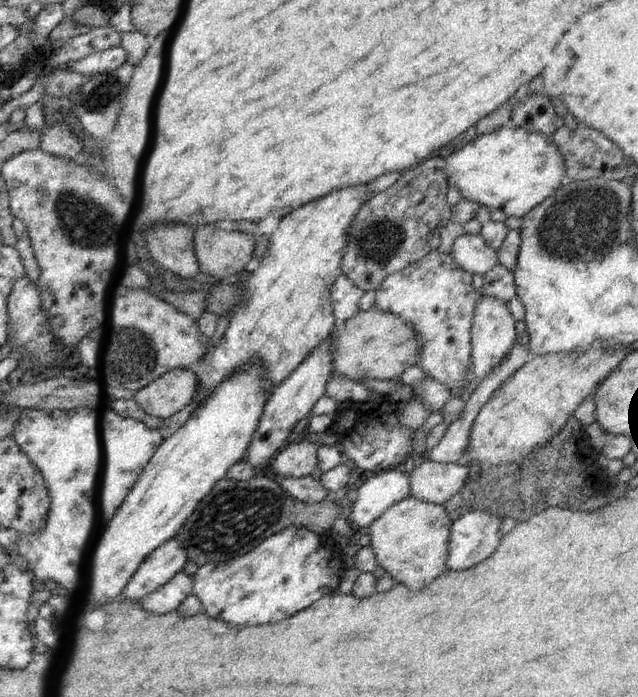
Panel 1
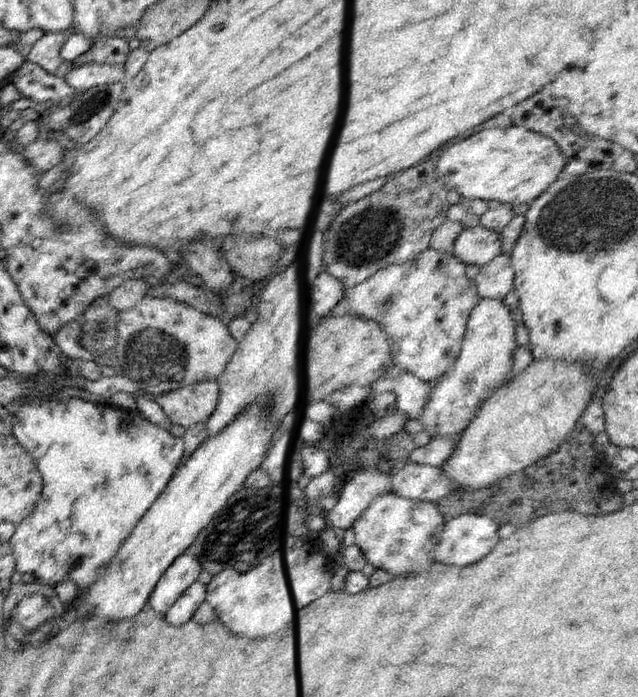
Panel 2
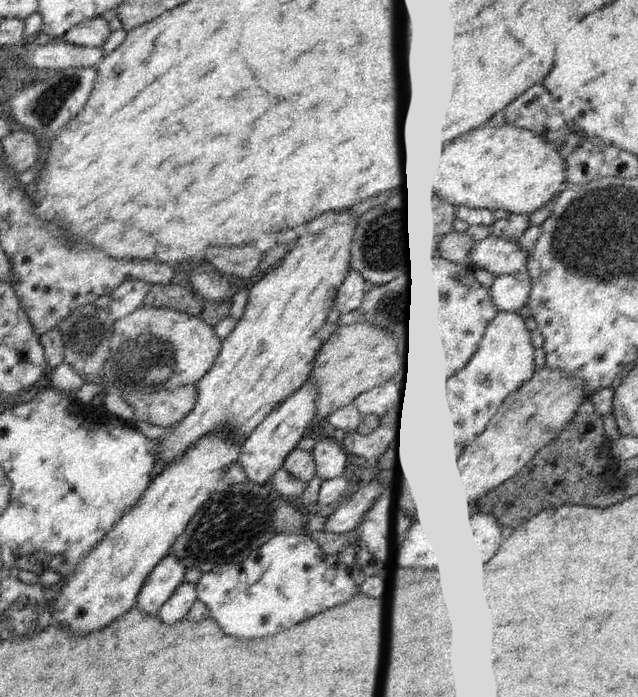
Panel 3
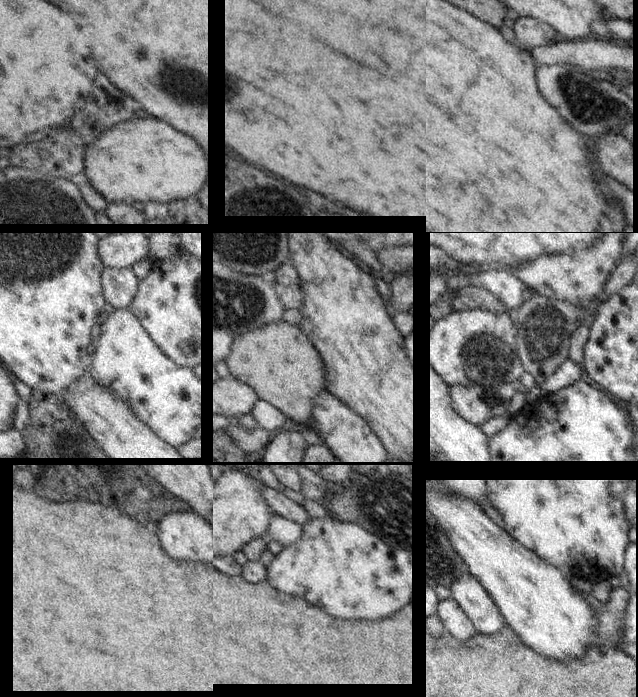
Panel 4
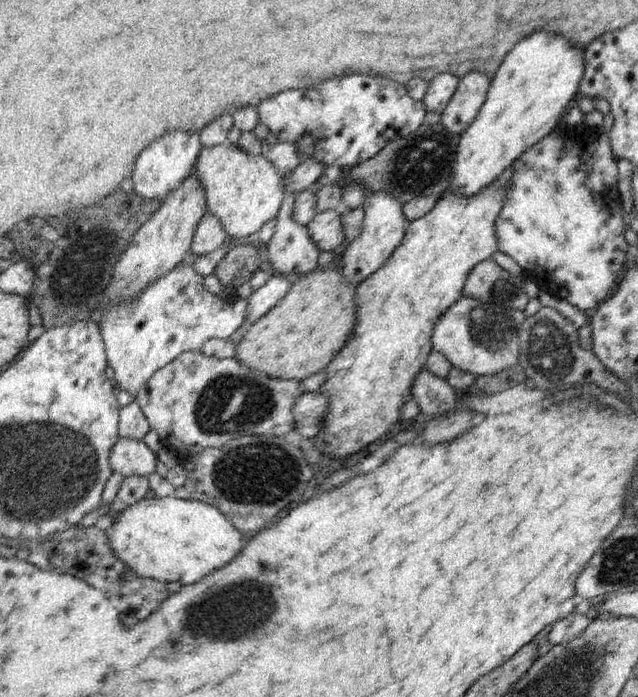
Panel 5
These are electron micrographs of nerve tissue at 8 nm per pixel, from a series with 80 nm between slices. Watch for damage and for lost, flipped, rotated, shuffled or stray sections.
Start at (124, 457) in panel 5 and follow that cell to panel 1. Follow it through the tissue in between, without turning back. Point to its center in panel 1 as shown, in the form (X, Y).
(471, 251)

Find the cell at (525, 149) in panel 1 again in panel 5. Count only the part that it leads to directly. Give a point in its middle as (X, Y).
(169, 538)

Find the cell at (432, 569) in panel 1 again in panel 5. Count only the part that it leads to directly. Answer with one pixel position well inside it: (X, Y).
(244, 191)

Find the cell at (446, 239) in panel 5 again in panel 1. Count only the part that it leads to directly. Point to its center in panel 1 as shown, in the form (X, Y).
(288, 311)

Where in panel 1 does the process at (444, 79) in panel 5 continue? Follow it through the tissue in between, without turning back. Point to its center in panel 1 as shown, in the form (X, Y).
(165, 600)

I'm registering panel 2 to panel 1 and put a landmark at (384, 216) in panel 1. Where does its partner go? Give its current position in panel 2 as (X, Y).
(378, 214)

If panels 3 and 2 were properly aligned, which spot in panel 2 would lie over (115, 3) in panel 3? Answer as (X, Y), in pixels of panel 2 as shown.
(139, 21)

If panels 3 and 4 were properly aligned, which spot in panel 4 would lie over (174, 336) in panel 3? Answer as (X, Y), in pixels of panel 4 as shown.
(464, 331)

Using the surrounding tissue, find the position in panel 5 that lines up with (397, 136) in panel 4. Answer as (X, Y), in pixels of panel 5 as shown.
(412, 541)

